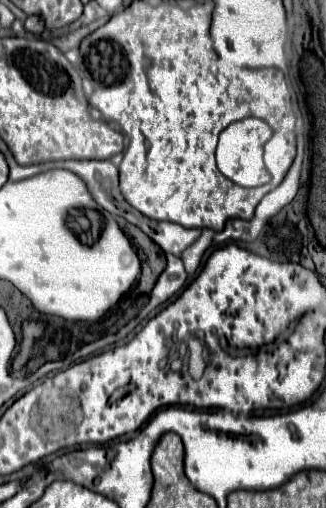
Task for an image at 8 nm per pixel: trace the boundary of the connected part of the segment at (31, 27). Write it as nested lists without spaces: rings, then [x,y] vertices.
[[[27,17],[27,19],[23,21],[23,27],[25,27],[27,35],[41,35],[43,19],[41,19],[41,17]]]

